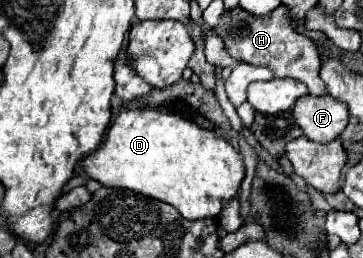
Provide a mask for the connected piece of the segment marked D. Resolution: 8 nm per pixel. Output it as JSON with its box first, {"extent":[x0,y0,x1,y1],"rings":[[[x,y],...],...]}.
{"extent":[84,109,246,219],"rings":[[[124,109],[110,129],[102,145],[84,157],[84,171],[106,187],[120,187],[142,193],[176,207],[184,219],[216,217],[224,209],[224,201],[238,195],[238,187],[246,175],[244,159],[238,149],[210,125],[200,125],[192,117],[158,109]]]}

